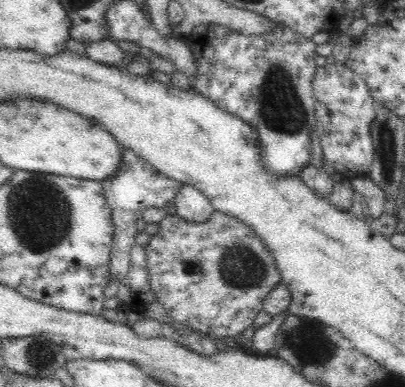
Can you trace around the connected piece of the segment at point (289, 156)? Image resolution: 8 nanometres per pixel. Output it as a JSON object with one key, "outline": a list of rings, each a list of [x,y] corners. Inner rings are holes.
{"outline":[[[275,21],[272,30],[258,36],[246,36],[221,24],[210,25],[205,34],[188,34],[185,42],[192,49],[197,65],[196,73],[188,77],[190,88],[212,100],[221,110],[242,118],[260,133],[260,156],[264,170],[278,177],[298,175],[304,165],[311,162],[309,134],[315,128],[316,116],[311,83],[317,70],[314,63],[317,44],[284,23]]]}

